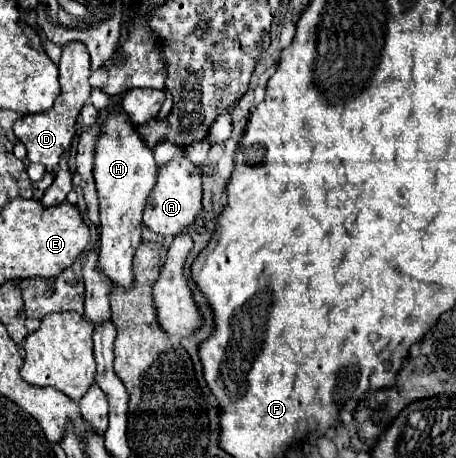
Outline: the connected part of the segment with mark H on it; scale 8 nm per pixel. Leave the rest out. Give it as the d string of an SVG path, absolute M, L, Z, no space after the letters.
M126 113L110 115L104 125L100 139L96 143L96 161L94 161L94 179L100 201L100 251L98 251L98 269L116 287L132 289L134 273L132 261L134 251L140 245L142 229L142 211L156 183L156 161L152 149L138 137L134 125Z

